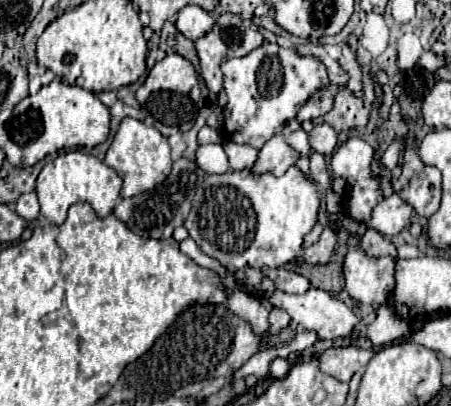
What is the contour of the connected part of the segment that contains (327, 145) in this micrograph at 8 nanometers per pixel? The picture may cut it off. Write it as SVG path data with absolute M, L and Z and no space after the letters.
M328 123L314 125L314 129L308 133L308 139L312 149L320 155L330 155L338 143L338 135L332 127L328 127Z

